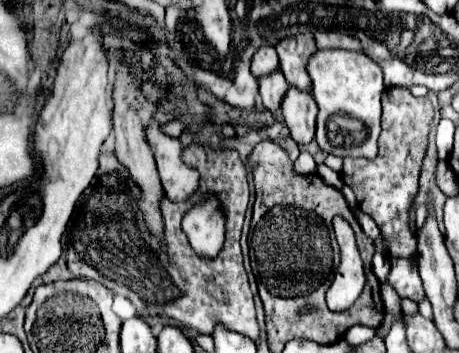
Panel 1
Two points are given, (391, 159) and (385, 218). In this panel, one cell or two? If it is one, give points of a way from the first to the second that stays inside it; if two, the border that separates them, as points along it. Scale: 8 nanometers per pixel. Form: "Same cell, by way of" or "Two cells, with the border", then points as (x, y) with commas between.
Same cell, by way of (385, 216)

